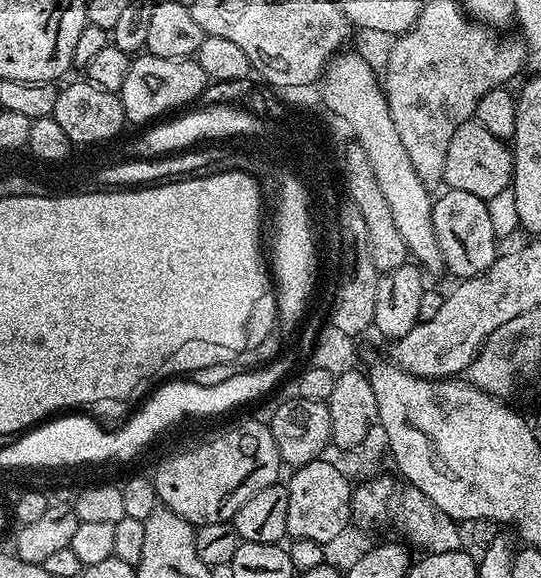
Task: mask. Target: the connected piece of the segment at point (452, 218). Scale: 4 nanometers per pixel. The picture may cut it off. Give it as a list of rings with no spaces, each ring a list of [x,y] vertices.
[[[444,189],[444,194],[434,199],[431,207],[433,228],[437,244],[443,253],[443,265],[456,274],[456,279],[472,278],[485,272],[497,257],[497,239],[493,220],[489,220],[487,202],[470,192]]]

